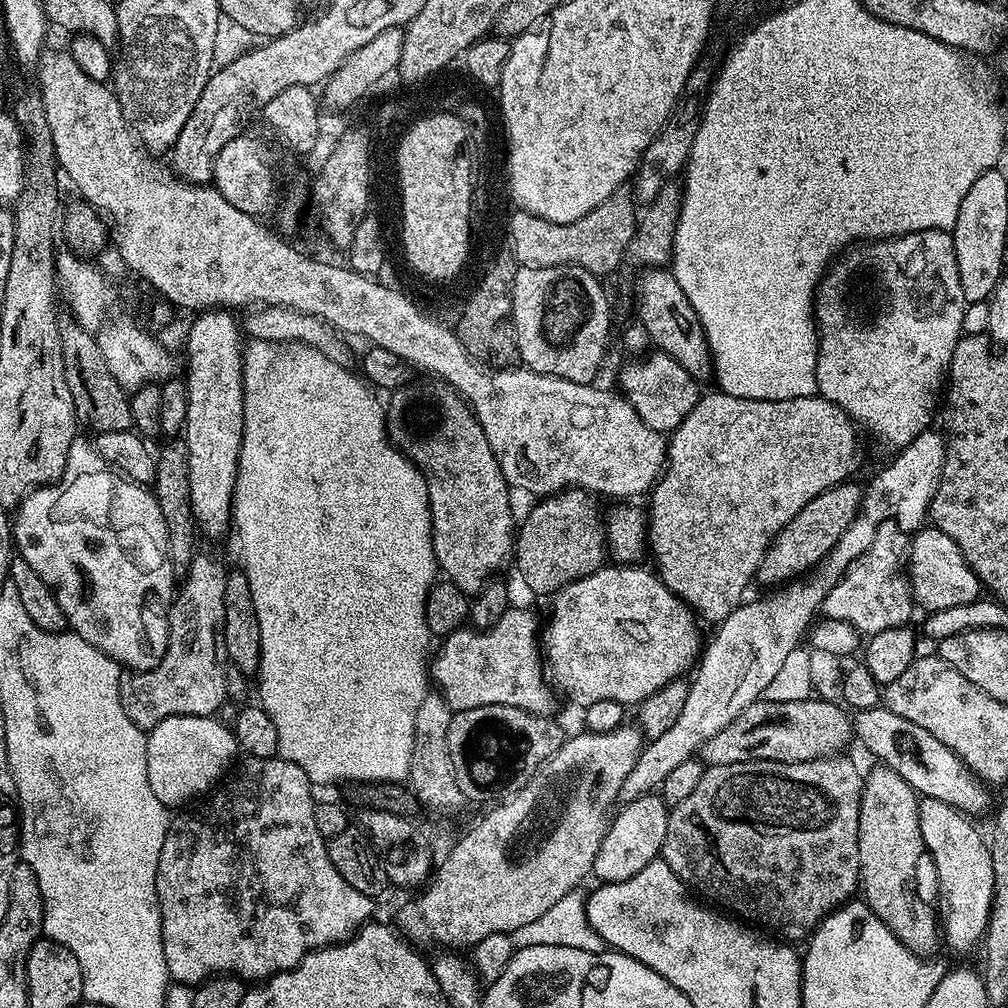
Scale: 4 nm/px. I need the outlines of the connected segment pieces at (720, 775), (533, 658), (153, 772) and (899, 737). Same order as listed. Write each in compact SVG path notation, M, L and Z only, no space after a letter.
M835 754L822 756L816 760L790 762L751 760L750 762L713 764L705 767L702 782L698 782L698 786L694 786L690 797L682 798L682 802L675 804L669 811L666 842L662 853L663 860L668 863L670 870L674 870L676 877L688 885L689 889L695 890L701 897L709 896L713 900L713 902L711 901L713 905L721 904L721 906L716 906L735 914L741 921L751 922L761 929L769 928L769 930L764 930L788 942L795 942L794 940L800 939L803 941L805 938L811 937L817 926L830 913L836 911L841 904L853 899L860 888L858 814L860 813L860 799L864 789L864 776L844 756L846 755Z
M512 606L492 628L480 631L465 626L443 637L439 644L440 649L434 652L430 664L430 676L441 698L453 712L501 704L518 706L535 716L548 716L551 713L556 700L546 679L534 613Z
M171 716L151 728L147 737L150 790L154 790L158 802L169 806L187 805L193 798L207 793L233 767L238 756L235 731L212 716Z
M877 706L859 711L853 721L853 731L883 765L894 771L925 799L946 802L957 811L973 816L984 811L989 802L989 787L966 767L948 746L938 741L934 734L917 726L909 719L894 714L888 708Z

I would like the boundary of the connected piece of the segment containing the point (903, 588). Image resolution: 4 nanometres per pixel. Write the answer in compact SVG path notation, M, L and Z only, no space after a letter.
M893 519L882 522L867 550L852 560L844 575L823 599L821 615L829 620L848 621L865 636L909 623L912 608L916 606L911 581L903 572L909 547L909 533L902 531Z

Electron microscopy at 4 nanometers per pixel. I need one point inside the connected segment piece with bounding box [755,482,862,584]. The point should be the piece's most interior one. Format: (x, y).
(805, 540)

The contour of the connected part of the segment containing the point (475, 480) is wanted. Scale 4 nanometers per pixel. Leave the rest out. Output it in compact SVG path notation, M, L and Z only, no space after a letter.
M420 378L415 382L409 382L403 388L395 389L391 393L392 405L389 403L386 408L386 423L388 426L388 438L394 448L399 448L403 456L408 457L420 473L424 475L424 480L428 483L428 501L430 502L430 514L432 515L432 545L439 571L447 579L458 586L458 590L475 594L484 587L485 583L497 575L499 568L509 567L514 556L514 524L512 528L512 500L508 497L510 485L507 478L502 474L502 470L496 461L494 450L490 450L490 442L486 442L486 434L482 426L476 420L476 414L472 411L467 399L461 396L456 389L451 388L442 378Z

